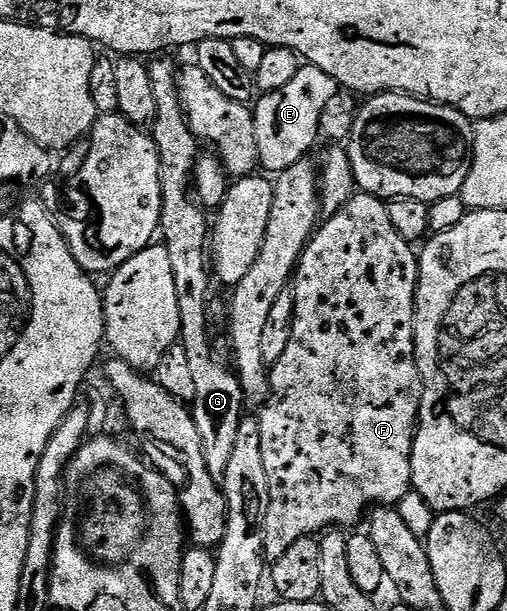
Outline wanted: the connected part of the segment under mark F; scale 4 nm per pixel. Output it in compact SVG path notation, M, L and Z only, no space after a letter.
M353 193L346 207L331 214L327 220L313 233L312 240L296 264L290 286L294 299L294 331L290 331L290 343L286 346L282 359L271 366L268 403L258 413L262 435L262 464L266 467L266 483L270 483L270 503L264 524L264 555L269 562L282 559L282 555L286 555L286 551L290 551L298 539L323 534L333 527L356 525L360 520L365 520L366 514L373 507L399 506L400 500L412 489L412 444L416 438L424 394L424 384L416 362L416 285L420 282L418 253L406 239L402 239L402 235L398 235L398 231L394 231L387 204L369 193Z

